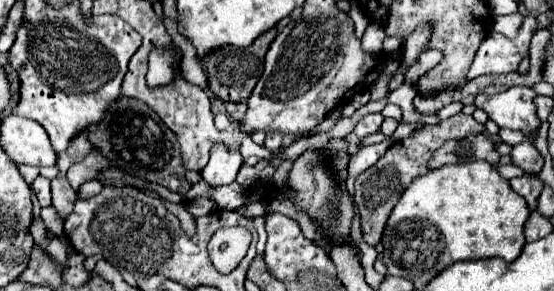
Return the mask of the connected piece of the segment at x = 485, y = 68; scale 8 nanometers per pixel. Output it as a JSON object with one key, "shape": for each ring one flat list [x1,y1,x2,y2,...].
{"shape":[[527,16,517,38,507,38,503,34,491,32,489,38,485,38,485,42,477,50,477,56,469,70,469,80,481,74,515,72,521,60,529,54,529,42,537,30,537,18]]}

